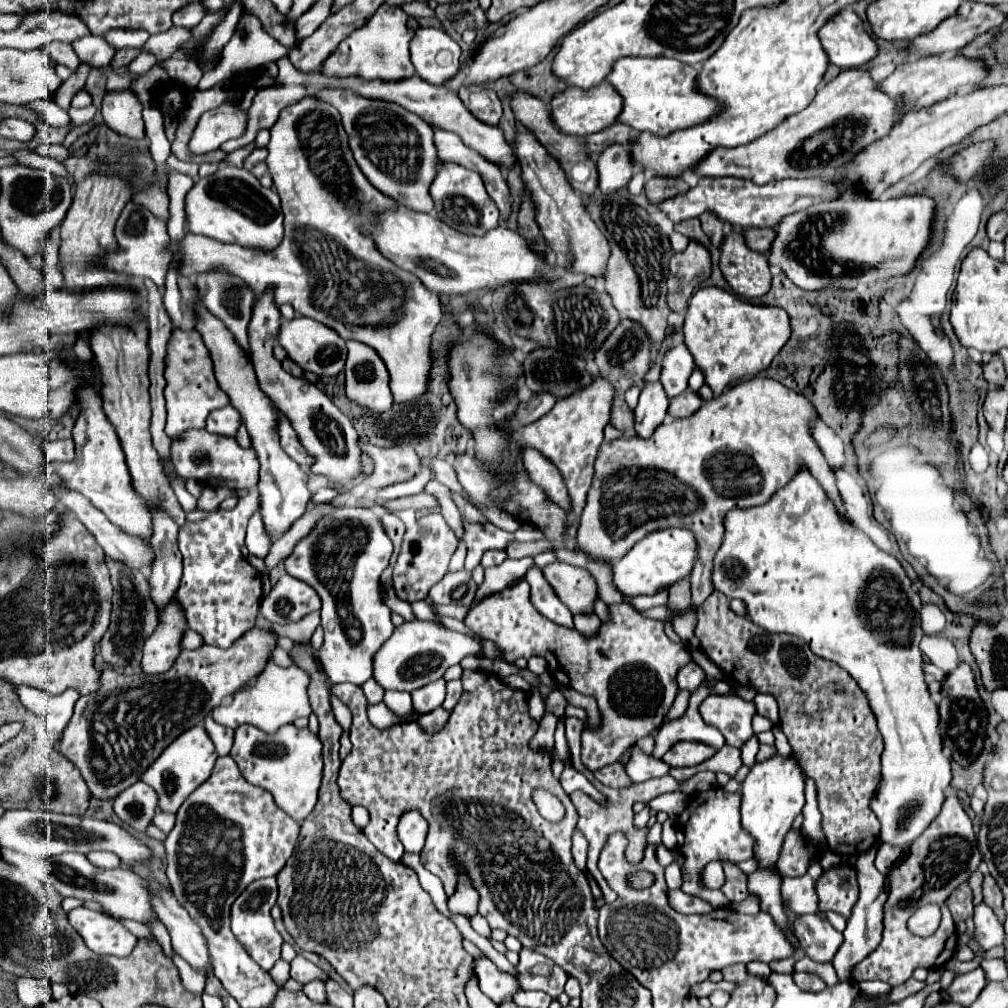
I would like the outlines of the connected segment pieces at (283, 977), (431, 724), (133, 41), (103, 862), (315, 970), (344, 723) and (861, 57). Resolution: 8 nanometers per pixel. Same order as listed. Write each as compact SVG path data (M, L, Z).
M279 959L279 961L275 963L275 967L269 971L269 975L273 977L275 983L283 983L283 981L287 981L287 979L289 979L289 963L283 961L283 959Z
M439 707L439 709L435 709L435 711L431 711L431 713L423 715L423 717L419 717L417 723L419 723L419 727L421 727L425 733L433 735L433 733L437 733L437 731L441 731L441 729L445 727L447 719L449 719L449 713L447 713L443 707Z
M111 29L105 33L105 41L115 47L115 49L123 49L123 47L141 47L145 41L149 39L149 33L145 31L129 31L129 29Z
M91 851L87 858L93 865L105 867L105 869L115 869L115 861L119 861L119 857L111 851Z
M297 955L293 961L291 961L291 979L295 979L295 981L299 981L299 983L309 983L309 981L313 981L313 979L323 979L323 981L327 981L327 975L315 965L315 963L311 963L311 961L307 961L305 957L301 957L301 955Z
M331 693L331 709L333 709L333 715L335 715L337 723L339 723L345 731L349 731L349 727L351 727L351 711L349 711L349 707L343 705L343 703L339 701L339 697L335 697L333 693Z
M841 9L817 33L829 61L841 69L861 67L877 55L875 41L867 35L863 21L851 9Z

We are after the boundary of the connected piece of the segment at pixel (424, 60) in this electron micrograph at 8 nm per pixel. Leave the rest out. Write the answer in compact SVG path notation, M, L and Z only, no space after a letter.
M421 27L411 45L417 75L431 85L445 85L461 67L461 47L443 29Z

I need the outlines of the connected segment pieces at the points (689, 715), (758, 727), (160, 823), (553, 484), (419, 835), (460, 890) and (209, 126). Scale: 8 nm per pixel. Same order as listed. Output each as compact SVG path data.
M709 677L703 679L703 685L691 695L689 701L689 709L685 713L685 717L671 721L669 725L665 725L657 735L655 735L655 751L653 757L661 757L675 741L699 741L705 745L713 745L717 749L721 749L725 745L725 738L714 726L707 725L701 715L697 713L697 705L711 693L707 689L707 681Z
M755 714L752 719L752 729L755 734L769 731L773 728L773 723L762 715Z
M157 811L157 813L155 813L155 817L153 817L153 823L155 823L163 833L169 833L169 831L173 829L173 825L175 825L175 815Z
M525 449L523 461L525 461L525 469L529 469L531 481L537 481L537 485L541 485L545 493L549 493L549 497L557 501L557 505L569 503L565 483L561 481L561 475L557 473L555 465L549 465L549 461L545 461L545 457L541 457L541 453L533 449Z
M405 811L399 819L397 827L399 839L409 853L419 853L425 845L425 833L427 833L427 821L417 811Z
M459 873L459 881L457 881L457 889L455 893L449 897L449 909L453 913L459 913L463 917L473 917L477 915L477 903L479 903L479 893L473 887L471 879L467 877L467 873Z
M229 103L205 111L193 131L189 149L197 155L203 155L219 149L229 139L241 137L241 133L245 133L245 117L247 113L231 107Z

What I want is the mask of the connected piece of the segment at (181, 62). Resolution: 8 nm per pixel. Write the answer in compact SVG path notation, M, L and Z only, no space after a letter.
M169 59L169 61L163 61L161 65L165 67L165 71L169 73L171 79L183 81L183 85L191 91L197 87L199 79L203 77L201 69L197 69L197 65L187 59Z

